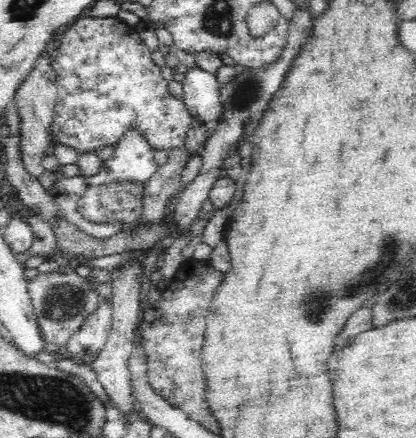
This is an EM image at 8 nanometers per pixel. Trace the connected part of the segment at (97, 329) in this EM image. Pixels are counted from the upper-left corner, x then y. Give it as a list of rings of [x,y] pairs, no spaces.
[[[107,298],[101,299],[96,309],[85,319],[80,329],[69,339],[67,350],[70,360],[85,364],[101,352],[107,342],[113,320],[113,304]]]

